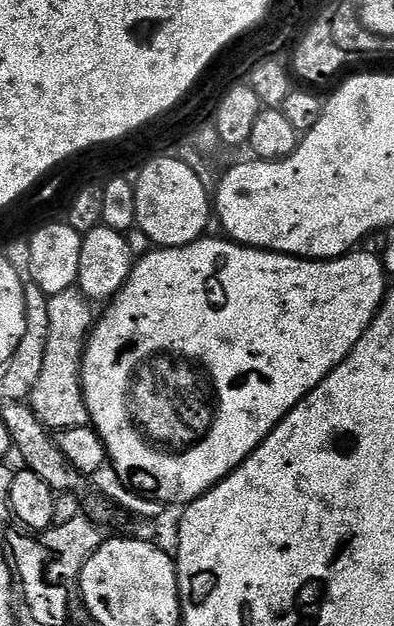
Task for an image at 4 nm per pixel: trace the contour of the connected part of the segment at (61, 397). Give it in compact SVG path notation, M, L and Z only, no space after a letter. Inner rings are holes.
M76 287L48 297L50 329L46 337L46 357L42 360L42 373L38 373L38 381L30 396L30 406L42 425L53 432L87 427L90 423L84 390L80 384L80 363L94 326L94 314L88 306L88 296Z

